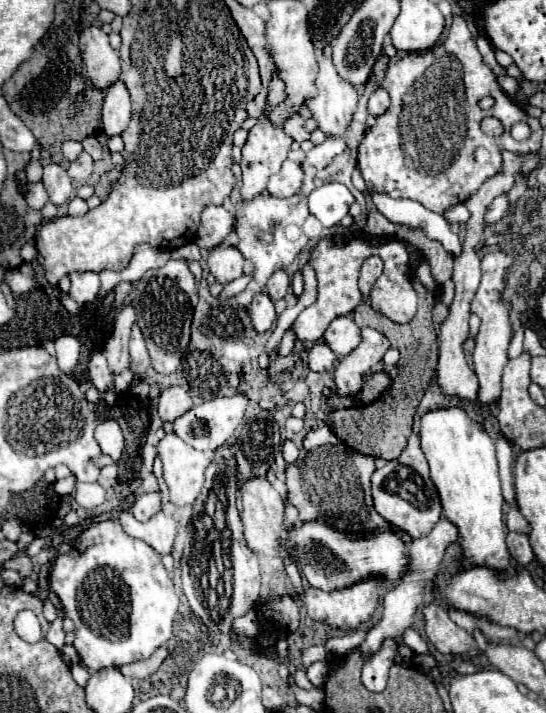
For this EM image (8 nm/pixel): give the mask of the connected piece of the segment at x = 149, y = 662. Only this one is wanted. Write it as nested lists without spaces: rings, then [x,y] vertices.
[[[161,646],[161,648],[157,648],[157,652],[151,658],[131,662],[127,666],[121,666],[119,670],[127,678],[147,678],[147,676],[151,676],[161,666],[161,662],[165,660],[165,656],[167,656],[167,648]]]

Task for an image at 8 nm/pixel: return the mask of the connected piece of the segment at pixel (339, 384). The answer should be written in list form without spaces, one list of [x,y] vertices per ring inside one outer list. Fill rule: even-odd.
[[[373,328],[361,330],[363,342],[359,348],[355,348],[349,356],[341,360],[341,364],[335,368],[335,392],[339,396],[357,394],[363,388],[363,382],[369,374],[369,370],[383,360],[385,350],[389,350],[389,340]]]

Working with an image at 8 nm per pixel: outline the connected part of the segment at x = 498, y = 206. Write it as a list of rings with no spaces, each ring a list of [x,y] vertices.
[[[501,194],[497,200],[493,200],[493,204],[487,208],[485,212],[485,226],[491,226],[495,222],[499,222],[503,218],[507,210],[507,194]]]

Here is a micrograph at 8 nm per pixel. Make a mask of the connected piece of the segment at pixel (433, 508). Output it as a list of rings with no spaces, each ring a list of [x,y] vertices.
[[[415,434],[409,436],[407,448],[401,452],[401,456],[397,460],[379,460],[377,472],[373,474],[373,500],[375,500],[377,512],[387,522],[391,522],[393,526],[405,530],[411,538],[427,536],[433,530],[433,526],[439,522],[439,518],[441,518],[439,494],[437,494],[437,488],[435,488],[433,480],[429,478],[429,466],[427,466],[427,460],[425,460],[425,456],[423,456],[423,452],[419,448],[419,438]]]

